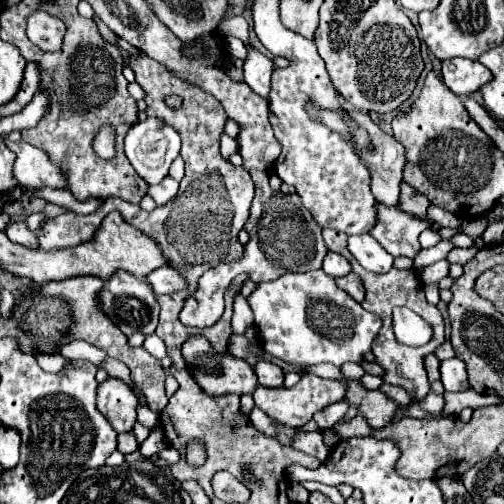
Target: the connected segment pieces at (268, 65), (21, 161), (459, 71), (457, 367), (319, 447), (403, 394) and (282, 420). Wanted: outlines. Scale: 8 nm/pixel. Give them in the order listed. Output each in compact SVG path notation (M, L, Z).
M249 46L247 48L247 60L243 64L243 78L263 98L269 94L271 72L273 72L273 62L267 56L263 56L259 50Z
M3 136L3 140L17 154L15 176L21 188L63 188L67 184L67 174L61 172L43 150L27 142L11 142L7 136Z
M467 58L443 60L443 82L451 92L459 96L471 96L489 80L493 80L489 68L485 68L477 60Z
M449 358L441 362L441 382L447 392L461 392L469 388L465 364L459 358Z
M297 432L297 434L295 434L295 444L293 444L293 448L295 448L295 450L301 450L301 452L305 452L305 454L317 456L321 462L325 462L327 456L329 456L329 450L325 448L319 432Z
M383 384L381 386L381 392L389 394L397 404L403 404L403 406L409 406L409 404L415 404L417 398L413 394L409 394L405 388L401 386L393 386L393 384Z
M303 374L301 380L293 386L293 388L265 388L259 386L253 392L253 400L255 406L261 408L271 420L279 422L279 424L287 424L291 428L303 426L305 422L309 422L313 418L315 412L319 412L321 408L337 402L345 398L345 384L343 382L333 382L333 380L323 380L315 374Z

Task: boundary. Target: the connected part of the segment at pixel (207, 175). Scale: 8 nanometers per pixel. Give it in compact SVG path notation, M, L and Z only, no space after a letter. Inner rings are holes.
M145 54L139 58L129 56L129 66L133 68L141 88L147 92L145 96L147 114L173 126L181 136L183 142L181 156L185 158L185 176L181 180L179 192L165 206L157 206L151 212L141 210L139 206L125 202L121 198L105 200L101 208L89 216L67 210L65 214L47 220L47 224L39 230L39 248L57 250L57 248L69 248L69 246L79 246L83 242L91 242L103 218L109 212L119 210L129 224L141 228L147 236L153 236L161 244L161 250L169 258L171 266L179 270L185 276L185 280L199 278L205 270L213 266L211 262L215 264L219 260L233 262L241 258L243 246L237 234L249 218L249 206L255 188L245 168L233 166L229 160L223 160L219 152L219 136L223 132L227 116L221 104L211 94L177 78L165 66L161 66L159 62L151 60ZM171 94L183 100L179 108L171 108L165 104L165 98Z

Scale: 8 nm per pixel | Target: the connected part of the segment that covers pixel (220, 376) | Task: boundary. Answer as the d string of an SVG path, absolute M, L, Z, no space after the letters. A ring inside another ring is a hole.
M203 336L189 338L183 344L183 356L185 356L185 362L189 364L189 370L195 376L197 384L201 384L201 388L205 392L209 392L209 394L229 394L229 392L235 392L235 394L243 396L243 394L251 394L259 386L257 374L253 372L253 368L245 360L235 358L231 354L217 356L213 352L211 344Z

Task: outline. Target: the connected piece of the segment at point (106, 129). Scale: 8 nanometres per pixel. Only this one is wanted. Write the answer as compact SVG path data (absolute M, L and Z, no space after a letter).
M109 124L101 126L101 130L93 140L93 150L99 157L106 160L115 156L115 126L109 126Z

